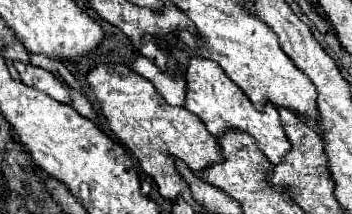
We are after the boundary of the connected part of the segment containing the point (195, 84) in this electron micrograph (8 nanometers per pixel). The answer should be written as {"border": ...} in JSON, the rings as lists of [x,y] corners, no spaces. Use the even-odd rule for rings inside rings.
{"border":[[[190,59],[188,71],[186,71],[186,109],[200,117],[200,121],[206,125],[206,129],[214,137],[222,137],[228,129],[236,129],[242,133],[248,133],[258,141],[258,147],[266,153],[270,163],[278,163],[288,151],[290,141],[286,137],[286,131],[282,127],[280,115],[272,105],[266,105],[264,111],[258,111],[250,99],[242,93],[242,89],[228,79],[226,73],[222,73],[222,67],[210,59]]]}

